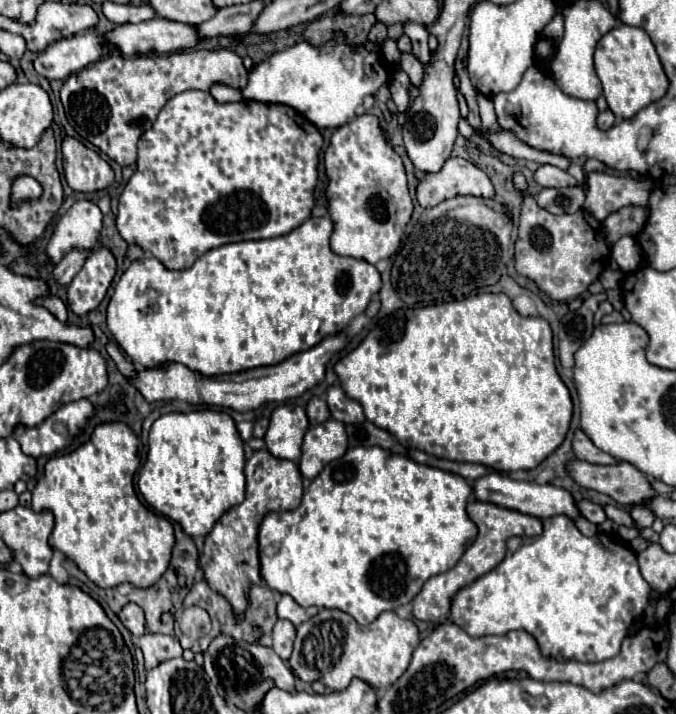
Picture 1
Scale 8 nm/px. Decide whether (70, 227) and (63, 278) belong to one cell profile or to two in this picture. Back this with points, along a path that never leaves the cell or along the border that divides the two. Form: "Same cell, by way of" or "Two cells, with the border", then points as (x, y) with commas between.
Two cells, with the border (55, 265), (59, 263), (59, 261), (63, 259), (63, 257), (69, 251), (71, 251), (71, 249), (94, 248)

